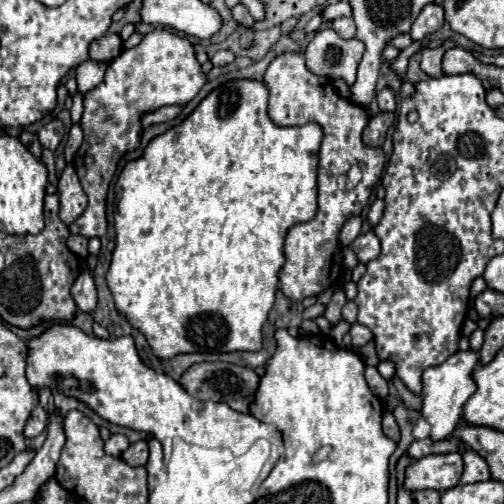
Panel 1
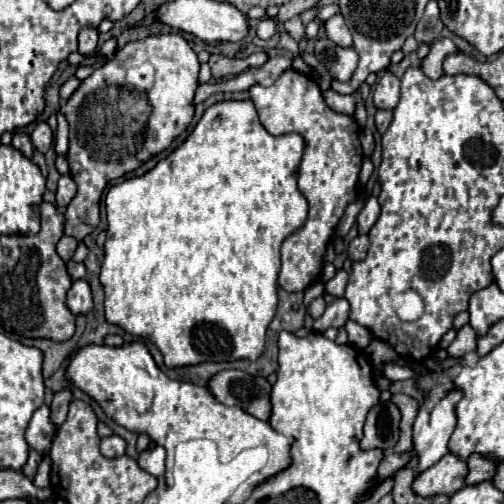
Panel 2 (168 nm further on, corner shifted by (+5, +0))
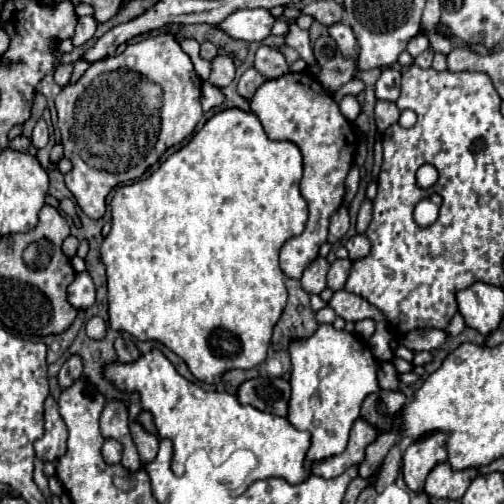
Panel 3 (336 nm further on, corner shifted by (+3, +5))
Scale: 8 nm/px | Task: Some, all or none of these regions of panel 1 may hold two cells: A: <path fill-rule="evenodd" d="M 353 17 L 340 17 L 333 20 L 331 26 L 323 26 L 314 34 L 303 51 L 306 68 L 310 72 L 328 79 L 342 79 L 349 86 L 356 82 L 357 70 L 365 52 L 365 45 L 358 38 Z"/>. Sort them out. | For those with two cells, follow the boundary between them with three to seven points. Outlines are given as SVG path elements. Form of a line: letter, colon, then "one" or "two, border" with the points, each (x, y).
A: two, border (330, 26), (343, 38), (354, 38)

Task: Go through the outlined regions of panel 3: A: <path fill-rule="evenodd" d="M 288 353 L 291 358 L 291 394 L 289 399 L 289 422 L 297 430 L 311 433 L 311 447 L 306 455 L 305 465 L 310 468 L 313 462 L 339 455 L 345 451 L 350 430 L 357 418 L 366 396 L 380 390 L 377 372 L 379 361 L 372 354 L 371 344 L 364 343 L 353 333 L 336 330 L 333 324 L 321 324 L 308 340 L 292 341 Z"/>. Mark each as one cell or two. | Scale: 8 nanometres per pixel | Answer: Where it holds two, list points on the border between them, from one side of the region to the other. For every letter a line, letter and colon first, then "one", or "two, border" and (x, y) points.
A: one

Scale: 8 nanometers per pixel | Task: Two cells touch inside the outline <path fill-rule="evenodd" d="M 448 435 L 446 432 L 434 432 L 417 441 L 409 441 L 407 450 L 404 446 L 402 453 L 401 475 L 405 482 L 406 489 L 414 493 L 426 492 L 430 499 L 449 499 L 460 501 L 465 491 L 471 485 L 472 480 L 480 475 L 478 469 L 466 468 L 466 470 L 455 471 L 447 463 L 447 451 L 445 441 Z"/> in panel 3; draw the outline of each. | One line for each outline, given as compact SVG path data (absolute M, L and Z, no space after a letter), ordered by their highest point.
M434 432L423 439L407 442L407 450L404 446L401 475L408 491L422 493L431 470L447 460L447 438L446 432Z
M445 461L431 470L425 482L424 492L430 496L430 499L460 501L477 475L480 475L478 469L466 468L466 470L455 471Z

